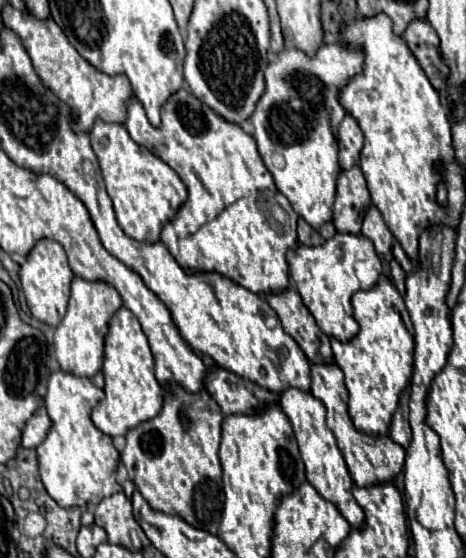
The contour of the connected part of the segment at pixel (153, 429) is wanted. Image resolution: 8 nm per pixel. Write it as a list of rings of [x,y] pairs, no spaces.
[[[169,383],[163,387],[163,409],[157,417],[129,429],[125,433],[127,445],[121,451],[121,463],[125,465],[131,481],[139,489],[139,493],[147,499],[147,503],[155,511],[171,513],[183,517],[197,529],[205,529],[209,533],[217,533],[221,511],[223,511],[223,481],[221,481],[221,463],[219,463],[219,441],[221,441],[221,423],[223,413],[219,405],[211,399],[207,391],[189,393],[177,383]]]

